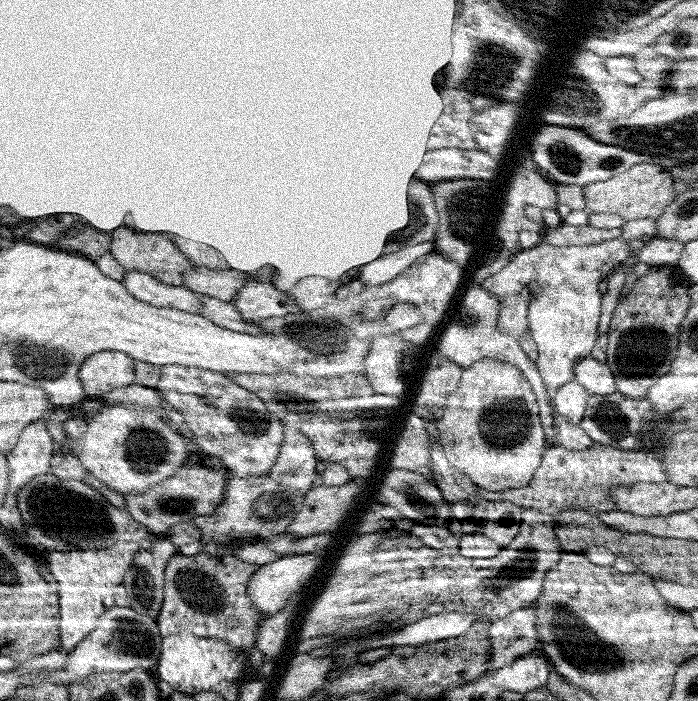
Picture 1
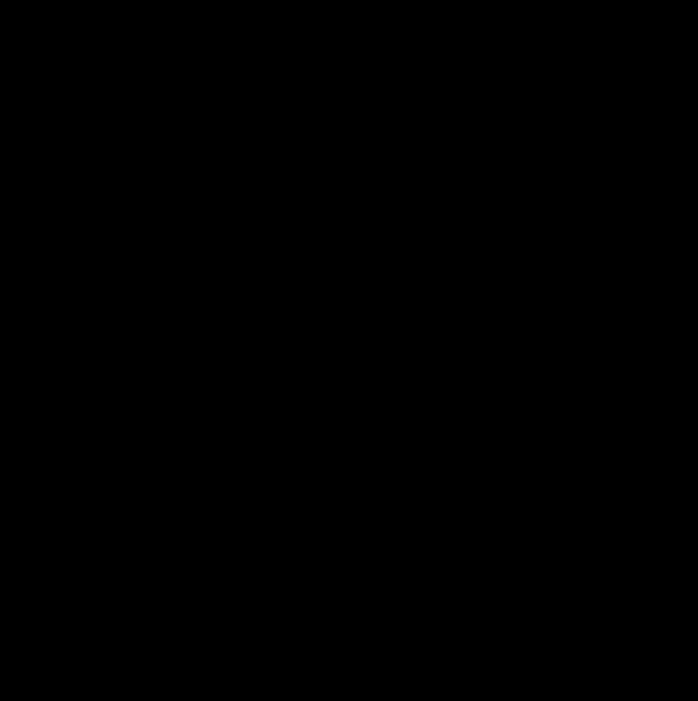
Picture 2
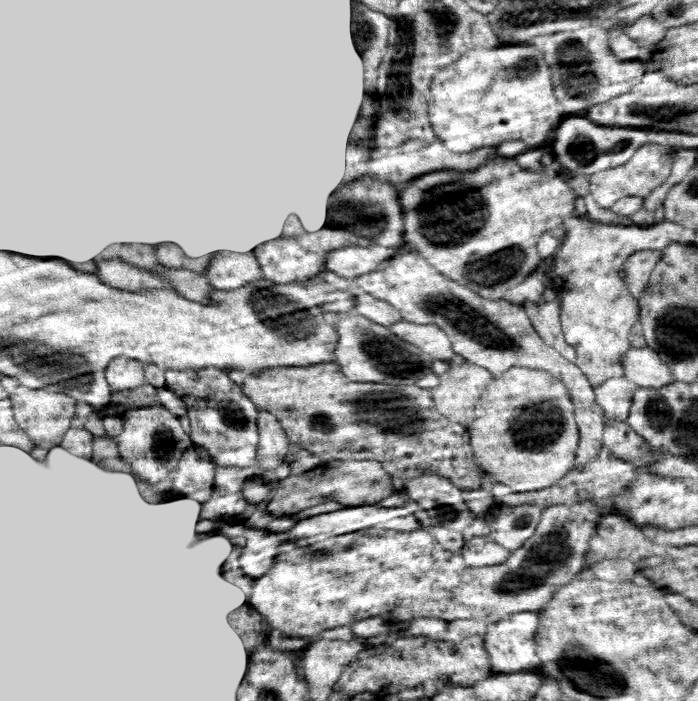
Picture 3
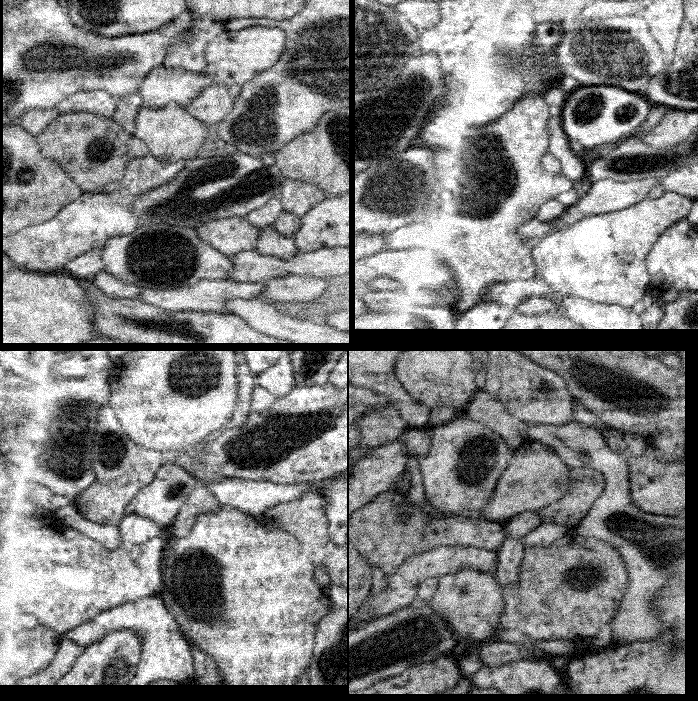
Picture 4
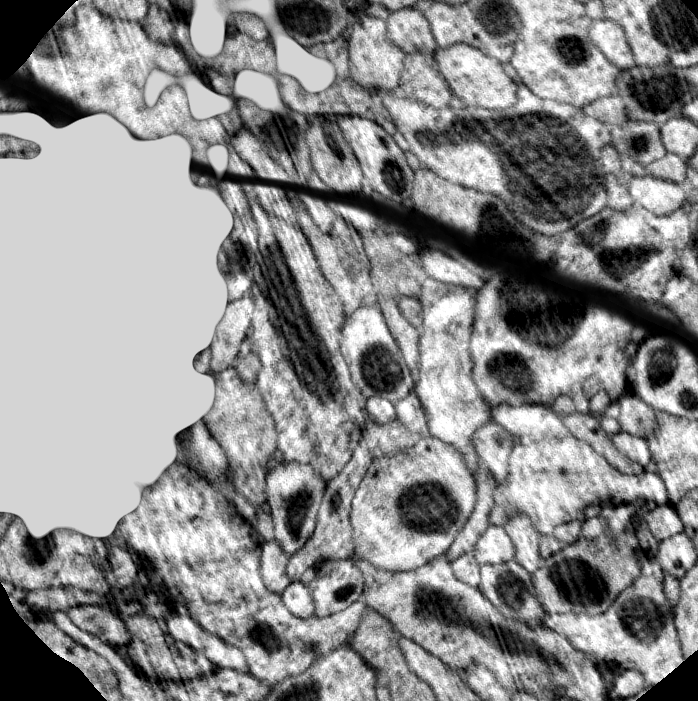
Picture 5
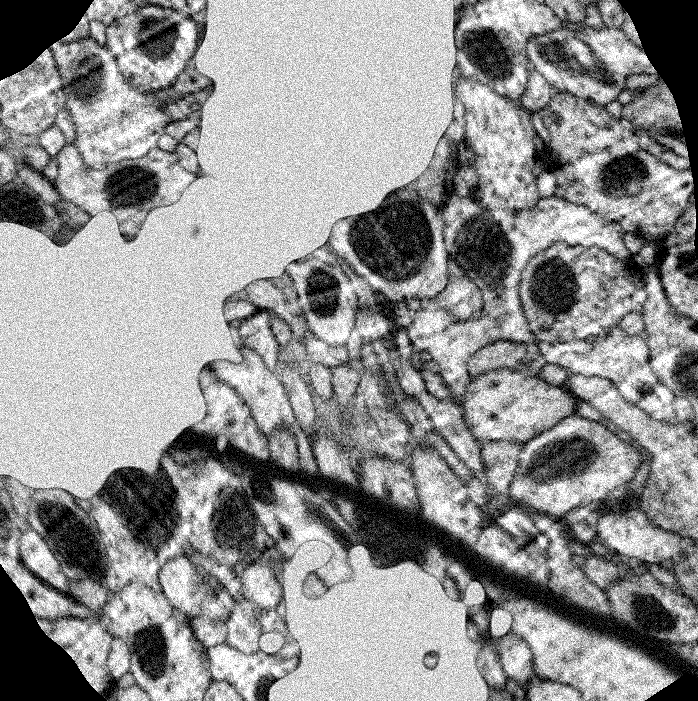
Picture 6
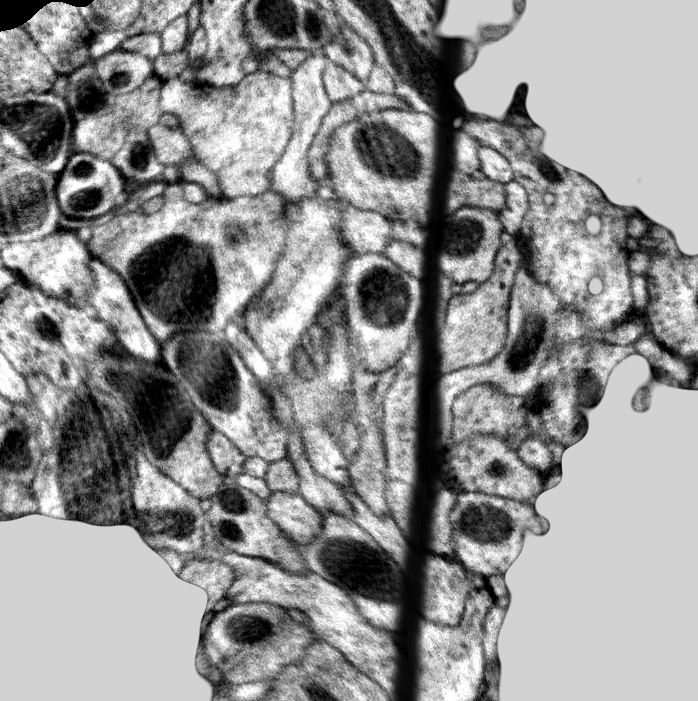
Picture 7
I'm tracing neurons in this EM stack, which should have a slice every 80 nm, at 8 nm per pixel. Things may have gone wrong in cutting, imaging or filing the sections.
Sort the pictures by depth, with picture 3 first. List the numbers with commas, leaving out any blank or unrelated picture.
3, 1, 5, 7, 4, 6

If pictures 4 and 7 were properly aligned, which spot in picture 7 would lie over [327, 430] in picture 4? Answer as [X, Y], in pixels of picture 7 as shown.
[393, 11]

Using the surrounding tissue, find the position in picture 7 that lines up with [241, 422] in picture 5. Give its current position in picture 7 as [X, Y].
[474, 324]

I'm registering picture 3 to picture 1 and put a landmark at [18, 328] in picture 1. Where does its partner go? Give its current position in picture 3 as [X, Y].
[22, 337]

